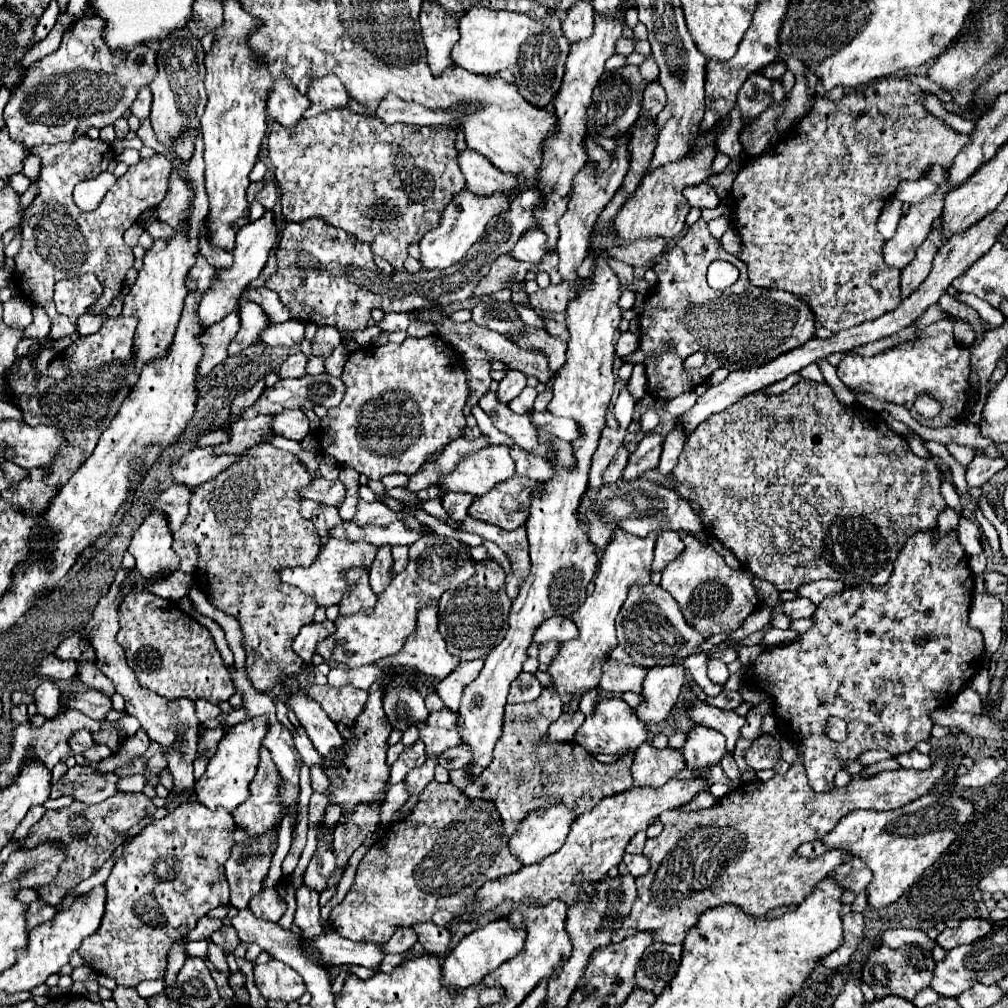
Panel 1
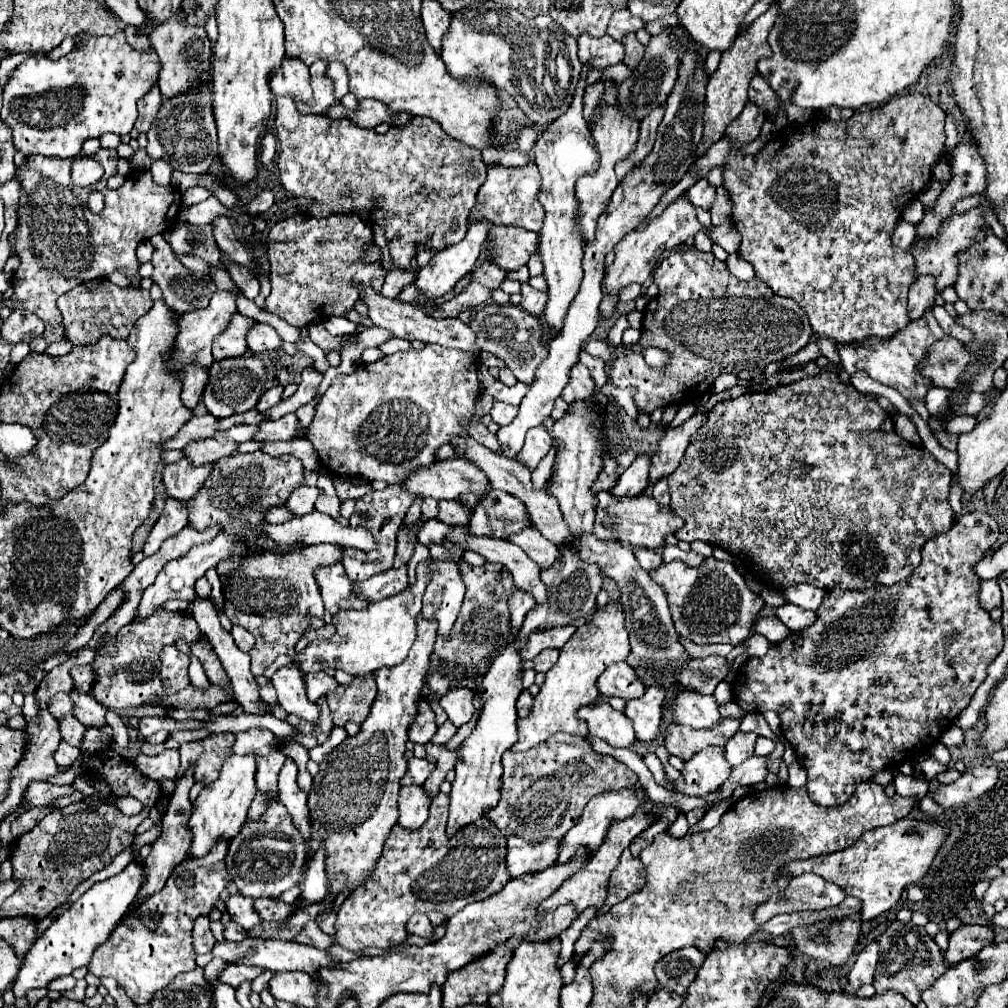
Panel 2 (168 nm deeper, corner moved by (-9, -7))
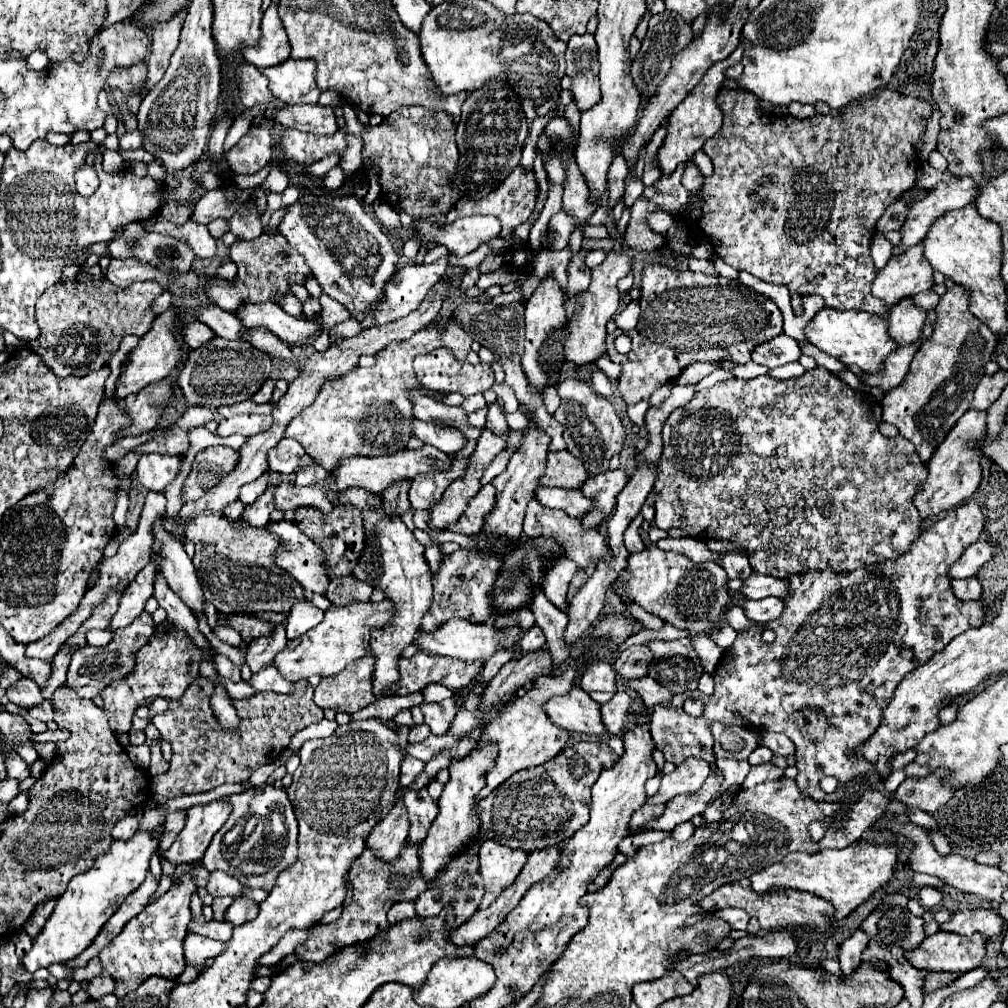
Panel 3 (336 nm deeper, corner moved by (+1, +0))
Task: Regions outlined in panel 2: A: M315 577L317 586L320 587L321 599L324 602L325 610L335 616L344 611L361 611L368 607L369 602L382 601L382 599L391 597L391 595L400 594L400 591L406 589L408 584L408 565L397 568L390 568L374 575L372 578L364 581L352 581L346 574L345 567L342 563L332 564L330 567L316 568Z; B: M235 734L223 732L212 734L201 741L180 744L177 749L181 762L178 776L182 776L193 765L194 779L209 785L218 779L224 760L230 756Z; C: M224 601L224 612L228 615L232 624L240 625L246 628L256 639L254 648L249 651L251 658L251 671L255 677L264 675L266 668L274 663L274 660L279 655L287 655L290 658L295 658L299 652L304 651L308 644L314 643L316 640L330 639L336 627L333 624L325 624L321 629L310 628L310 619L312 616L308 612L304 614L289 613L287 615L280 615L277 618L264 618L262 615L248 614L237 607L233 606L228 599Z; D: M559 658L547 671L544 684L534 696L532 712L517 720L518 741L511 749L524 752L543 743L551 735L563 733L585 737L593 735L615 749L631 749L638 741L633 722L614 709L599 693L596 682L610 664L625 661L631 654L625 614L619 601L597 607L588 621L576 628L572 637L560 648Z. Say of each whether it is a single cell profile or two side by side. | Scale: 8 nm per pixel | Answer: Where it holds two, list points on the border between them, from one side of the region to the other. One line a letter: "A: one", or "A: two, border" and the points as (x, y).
A: two, border (356, 581), (354, 588), (368, 602)
B: one
C: two, border (310, 628), (295, 643), (294, 650), (297, 653)
D: two, border (602, 699), (582, 706), (578, 710), (578, 715), (585, 722), (589, 733)

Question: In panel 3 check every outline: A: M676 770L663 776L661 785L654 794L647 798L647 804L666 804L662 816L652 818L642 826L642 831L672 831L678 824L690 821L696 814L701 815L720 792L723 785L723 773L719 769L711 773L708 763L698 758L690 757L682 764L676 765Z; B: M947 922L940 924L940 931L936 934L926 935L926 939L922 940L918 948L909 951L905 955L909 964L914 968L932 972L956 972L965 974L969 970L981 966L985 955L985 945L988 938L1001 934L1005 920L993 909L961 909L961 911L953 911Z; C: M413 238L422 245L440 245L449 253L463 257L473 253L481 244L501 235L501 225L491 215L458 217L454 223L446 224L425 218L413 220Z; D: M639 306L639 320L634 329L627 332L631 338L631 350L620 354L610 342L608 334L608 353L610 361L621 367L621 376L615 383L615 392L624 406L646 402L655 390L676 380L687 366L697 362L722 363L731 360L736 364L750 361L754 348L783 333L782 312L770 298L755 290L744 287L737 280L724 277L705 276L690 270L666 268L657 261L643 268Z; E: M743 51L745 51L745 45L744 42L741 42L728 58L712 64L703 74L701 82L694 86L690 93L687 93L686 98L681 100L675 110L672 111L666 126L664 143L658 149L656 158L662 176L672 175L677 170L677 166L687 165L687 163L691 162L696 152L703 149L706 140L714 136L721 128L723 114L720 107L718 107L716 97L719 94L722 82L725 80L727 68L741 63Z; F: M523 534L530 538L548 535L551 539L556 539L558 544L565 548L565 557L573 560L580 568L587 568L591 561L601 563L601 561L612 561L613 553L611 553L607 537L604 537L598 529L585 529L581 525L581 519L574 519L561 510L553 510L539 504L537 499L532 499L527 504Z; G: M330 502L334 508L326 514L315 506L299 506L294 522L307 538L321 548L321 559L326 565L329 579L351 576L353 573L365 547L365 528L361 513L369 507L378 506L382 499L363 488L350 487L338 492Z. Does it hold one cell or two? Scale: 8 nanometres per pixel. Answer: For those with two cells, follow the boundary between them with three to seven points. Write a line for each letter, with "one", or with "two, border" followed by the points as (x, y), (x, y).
A: two, border (711, 773), (697, 790), (691, 793), (676, 795), (665, 803)
B: two, border (940, 931), (949, 931), (964, 936), (979, 932), (985, 939)
C: one
D: one
E: one
F: one
G: one

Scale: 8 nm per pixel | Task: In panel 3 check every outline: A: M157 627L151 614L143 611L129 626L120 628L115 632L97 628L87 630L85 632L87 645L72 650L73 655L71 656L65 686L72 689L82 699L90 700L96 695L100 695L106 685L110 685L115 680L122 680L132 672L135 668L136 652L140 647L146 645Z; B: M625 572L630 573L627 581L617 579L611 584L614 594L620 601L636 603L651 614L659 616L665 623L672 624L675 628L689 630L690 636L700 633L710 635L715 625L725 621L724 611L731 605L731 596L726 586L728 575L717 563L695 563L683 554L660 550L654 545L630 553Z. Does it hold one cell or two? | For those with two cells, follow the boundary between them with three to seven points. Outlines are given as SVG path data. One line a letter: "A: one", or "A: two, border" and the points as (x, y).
A: two, border (115, 632), (103, 647), (87, 645)
B: one

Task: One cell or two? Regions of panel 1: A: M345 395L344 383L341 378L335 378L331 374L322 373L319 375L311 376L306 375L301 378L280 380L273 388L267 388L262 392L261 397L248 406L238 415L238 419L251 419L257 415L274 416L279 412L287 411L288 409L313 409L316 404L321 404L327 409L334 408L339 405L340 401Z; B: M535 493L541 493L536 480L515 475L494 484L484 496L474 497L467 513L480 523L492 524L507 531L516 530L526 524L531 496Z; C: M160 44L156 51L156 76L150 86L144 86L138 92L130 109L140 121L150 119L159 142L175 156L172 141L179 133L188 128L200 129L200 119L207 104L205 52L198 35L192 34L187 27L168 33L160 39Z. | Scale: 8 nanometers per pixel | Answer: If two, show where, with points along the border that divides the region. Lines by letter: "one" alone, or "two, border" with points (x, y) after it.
A: one
B: one
C: two, border (150, 86), (151, 102), (150, 118)

